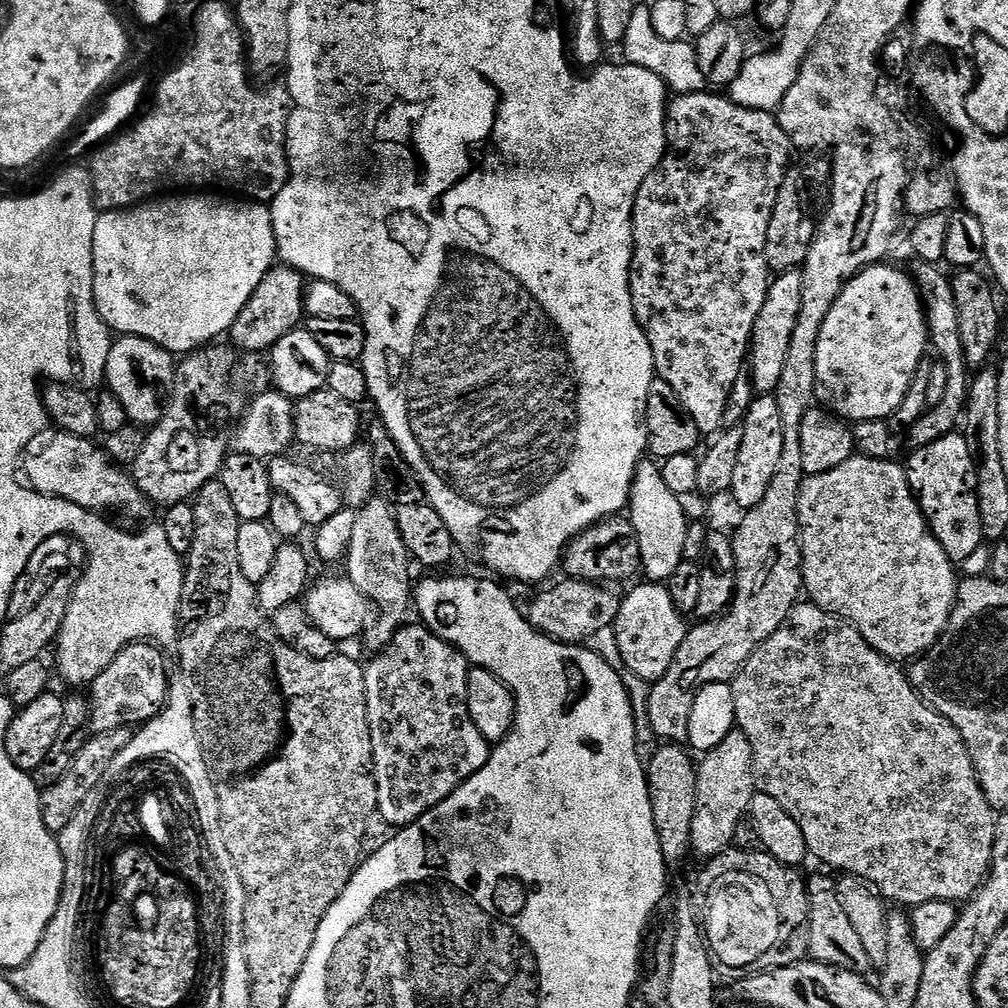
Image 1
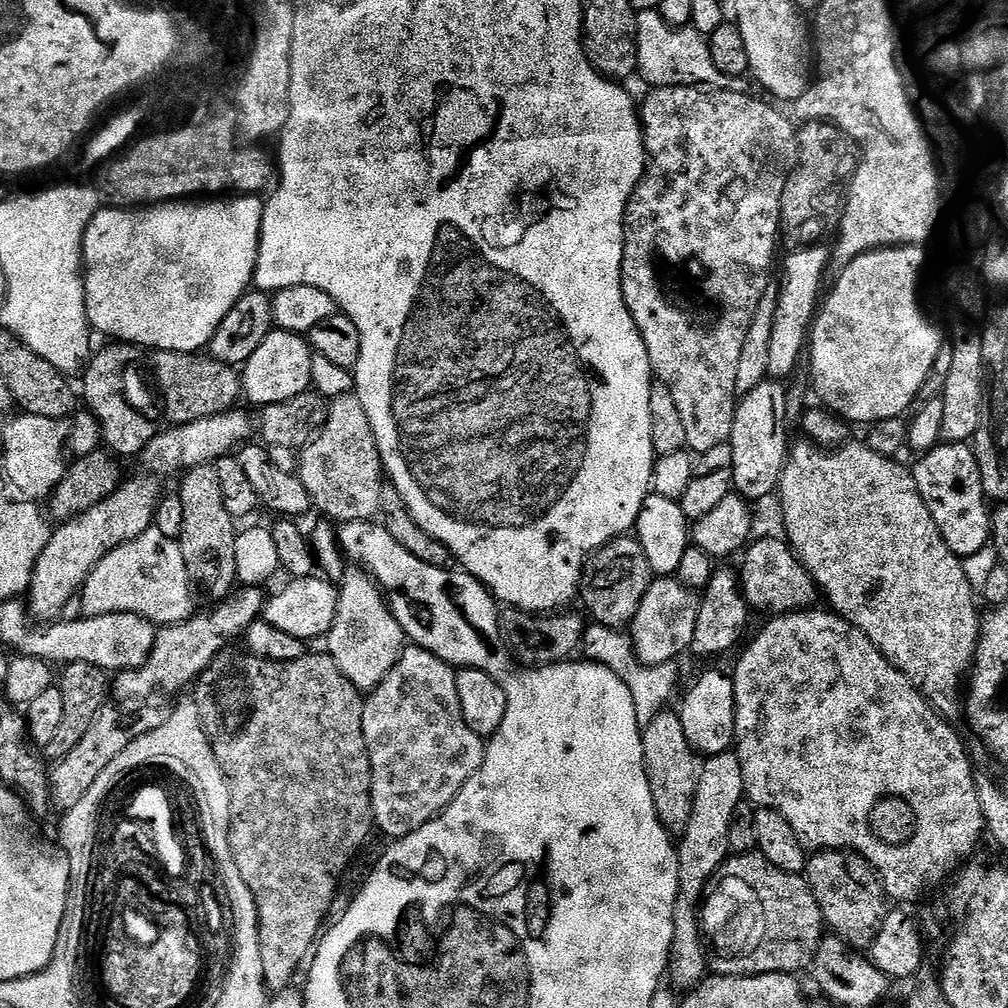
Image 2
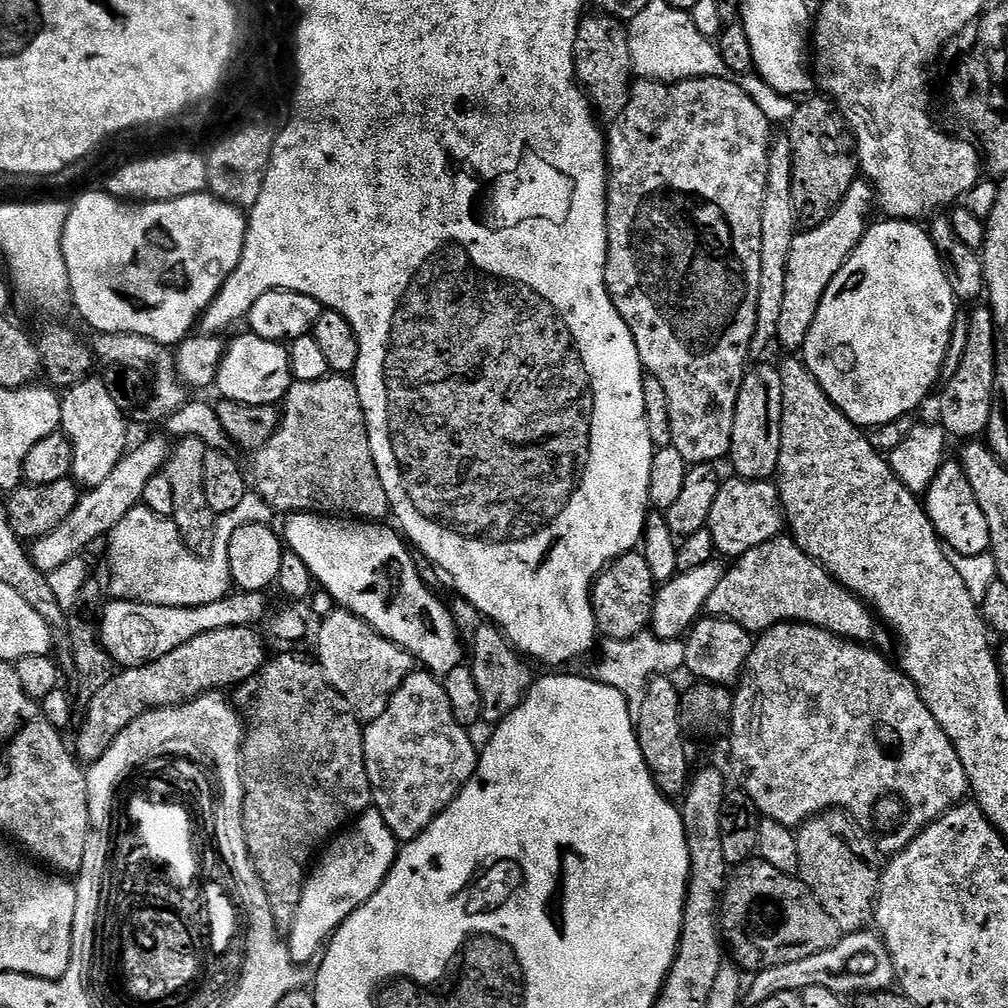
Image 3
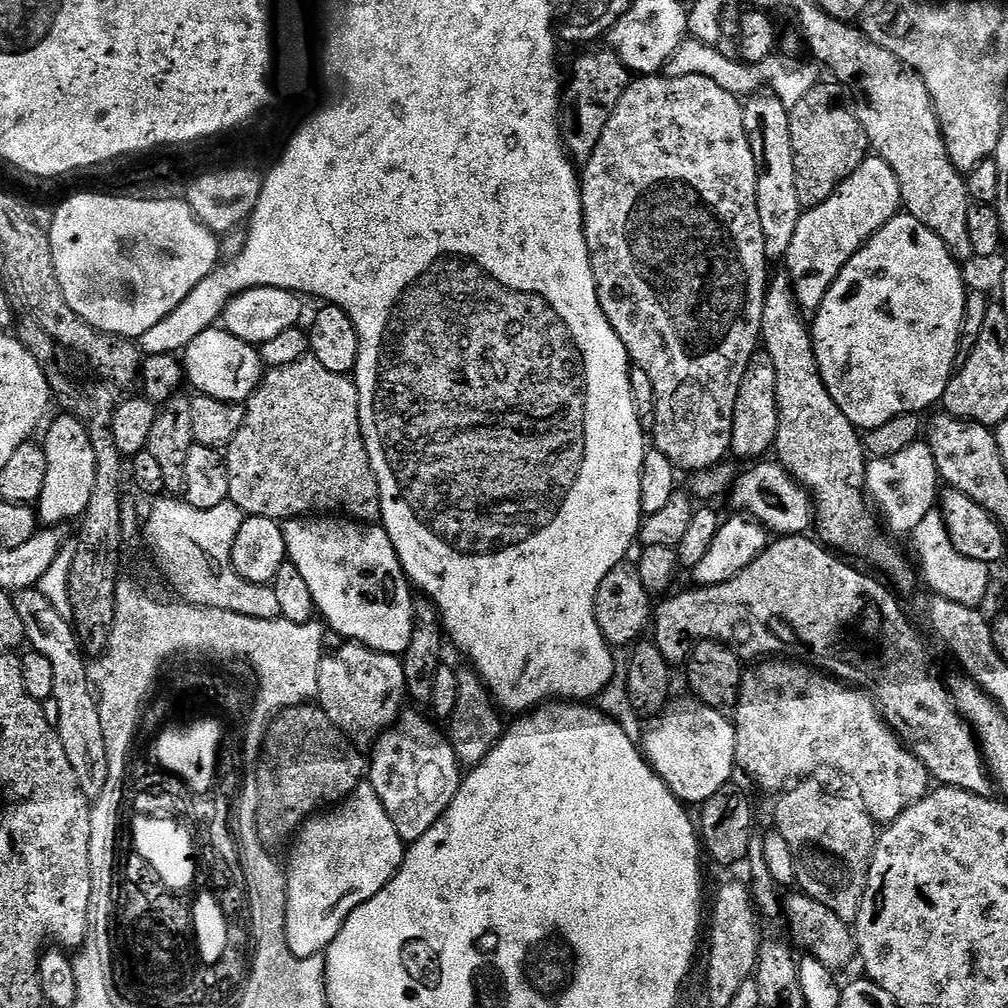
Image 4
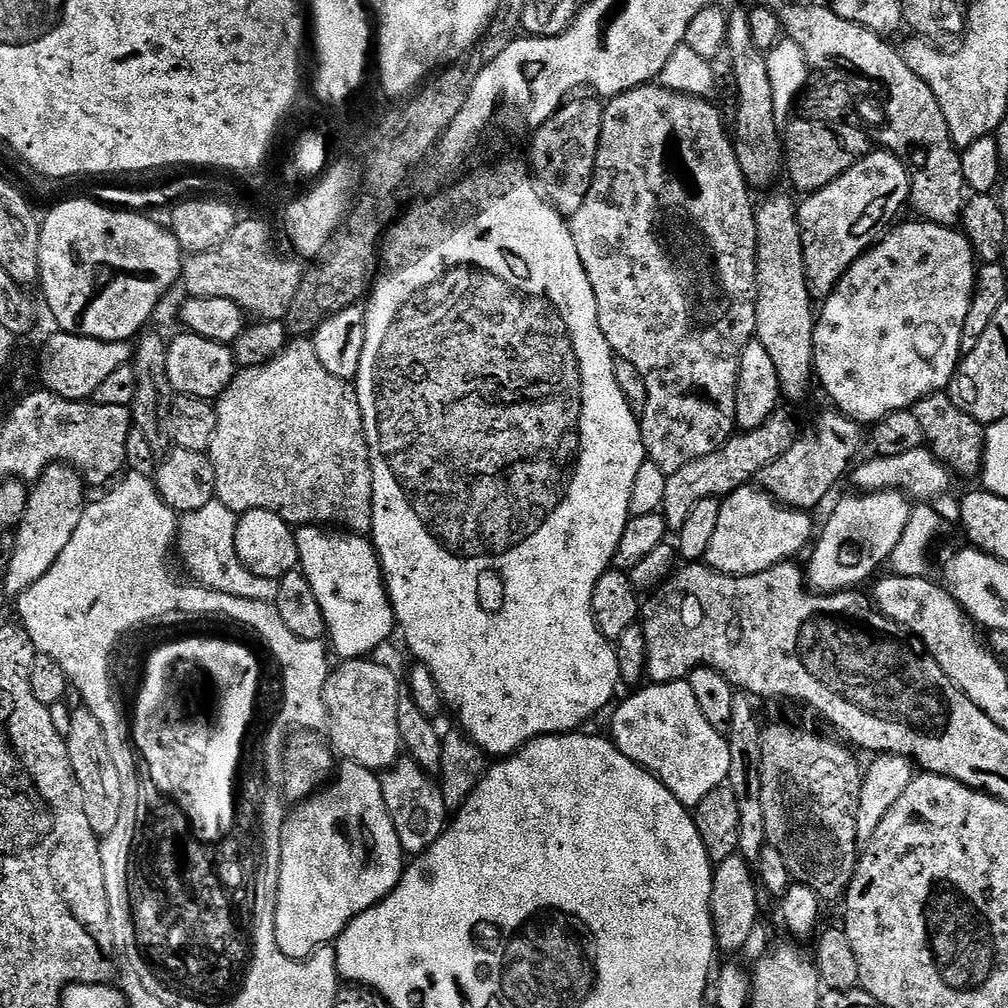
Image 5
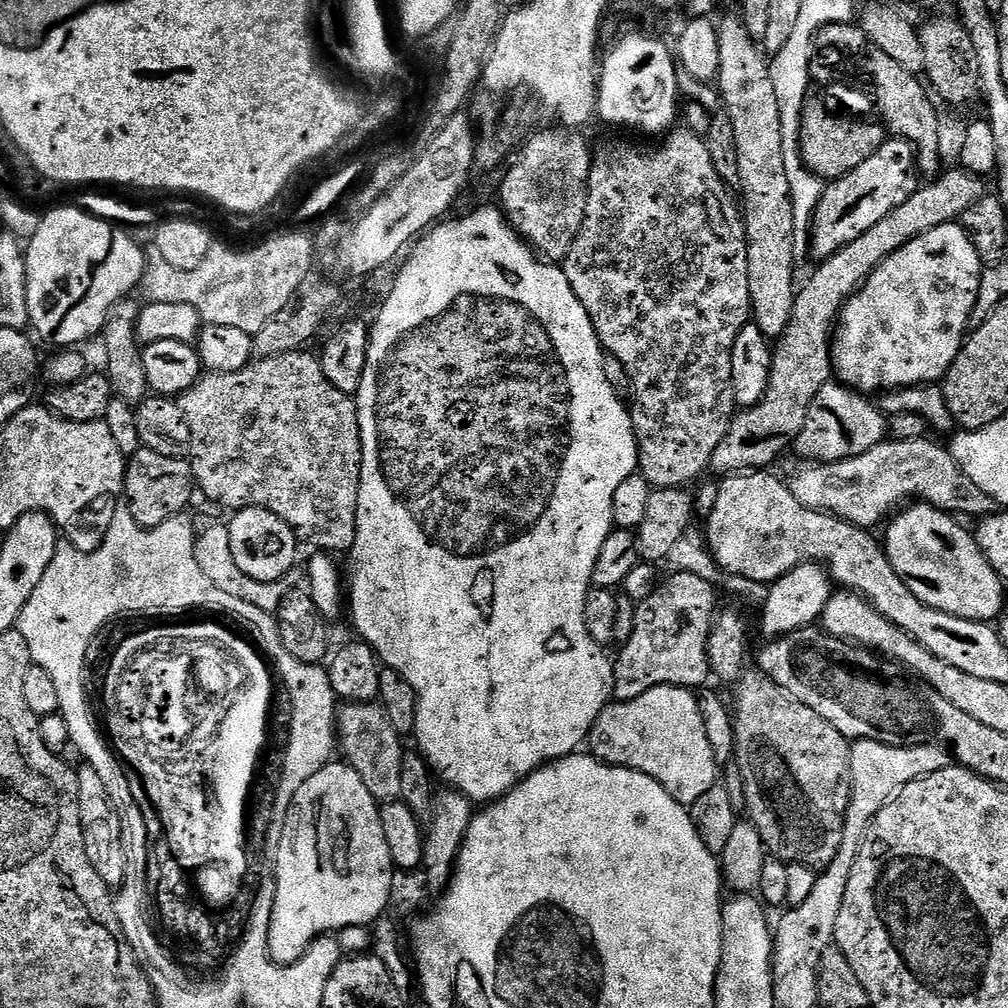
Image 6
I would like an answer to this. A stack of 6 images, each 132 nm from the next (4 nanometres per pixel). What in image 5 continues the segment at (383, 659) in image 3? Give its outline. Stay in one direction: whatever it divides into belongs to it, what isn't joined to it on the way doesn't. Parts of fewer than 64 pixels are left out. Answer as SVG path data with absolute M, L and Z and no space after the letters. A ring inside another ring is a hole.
M372 658L344 660L329 671L324 687L328 711L326 732L333 749L341 757L344 755L347 763L366 766L371 772L380 774L401 759L397 717L401 689L401 681L396 681L395 674L386 665L375 664Z

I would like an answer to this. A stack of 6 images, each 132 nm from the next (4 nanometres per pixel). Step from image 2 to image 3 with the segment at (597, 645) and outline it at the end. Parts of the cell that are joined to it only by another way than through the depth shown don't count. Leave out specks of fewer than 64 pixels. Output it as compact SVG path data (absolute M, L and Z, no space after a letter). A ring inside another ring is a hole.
M650 630L639 632L625 640L604 638L599 641L598 653L600 661L596 664L595 675L606 686L614 686L628 699L629 705L638 706L646 698L648 684L656 676L671 677L674 672L681 671L686 662L686 646L684 640L663 640Z

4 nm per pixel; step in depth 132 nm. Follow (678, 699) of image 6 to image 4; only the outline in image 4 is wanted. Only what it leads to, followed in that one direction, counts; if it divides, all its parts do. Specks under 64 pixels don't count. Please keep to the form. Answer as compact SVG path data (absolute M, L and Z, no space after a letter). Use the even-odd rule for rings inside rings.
M675 700L647 721L642 732L642 751L653 772L677 800L688 806L701 806L727 786L733 779L732 771L737 771L736 726L721 709Z

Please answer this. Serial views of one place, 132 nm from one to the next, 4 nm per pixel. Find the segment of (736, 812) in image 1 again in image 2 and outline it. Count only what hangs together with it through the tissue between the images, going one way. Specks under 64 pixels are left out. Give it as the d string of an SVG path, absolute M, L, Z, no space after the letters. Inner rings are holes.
M729 750L719 753L717 756L709 756L699 765L699 776L697 778L697 792L694 794L693 813L690 814L689 825L686 826L683 835L678 840L678 855L680 865L678 866L678 890L680 891L674 898L674 938L672 939L672 955L668 957L667 979L672 979L672 984L676 988L681 988L681 993L687 994L693 988L697 988L703 982L706 973L709 971L709 953L704 953L704 944L706 937L702 931L702 897L707 893L715 875L719 872L725 860L729 859L730 849L728 844L728 835L730 834L731 819L734 817L735 808L745 799L744 779L742 778L742 762L736 757L735 751Z

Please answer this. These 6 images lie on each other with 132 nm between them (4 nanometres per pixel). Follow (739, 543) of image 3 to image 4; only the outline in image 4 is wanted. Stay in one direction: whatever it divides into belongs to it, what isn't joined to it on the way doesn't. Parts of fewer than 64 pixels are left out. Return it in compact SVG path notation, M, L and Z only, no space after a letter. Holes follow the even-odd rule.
M764 460L747 468L750 469L737 475L730 489L734 510L755 520L776 536L807 533L814 522L814 505L809 493L777 461Z

